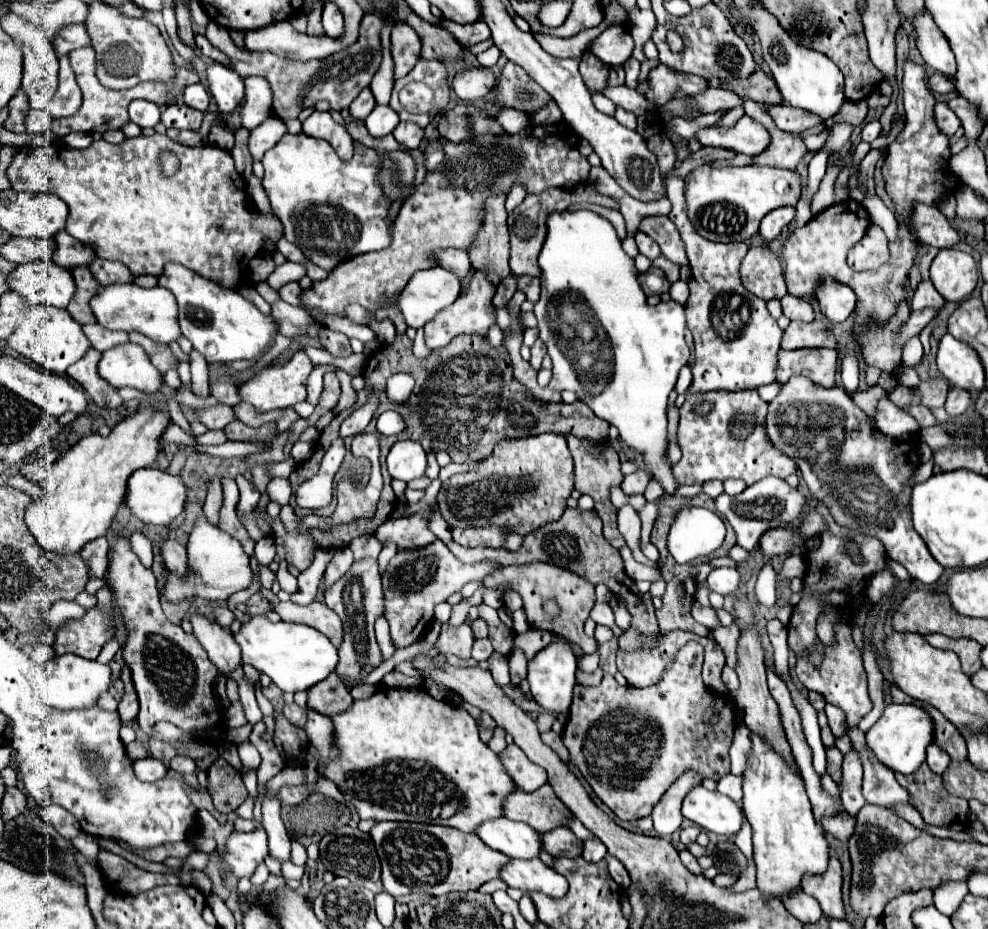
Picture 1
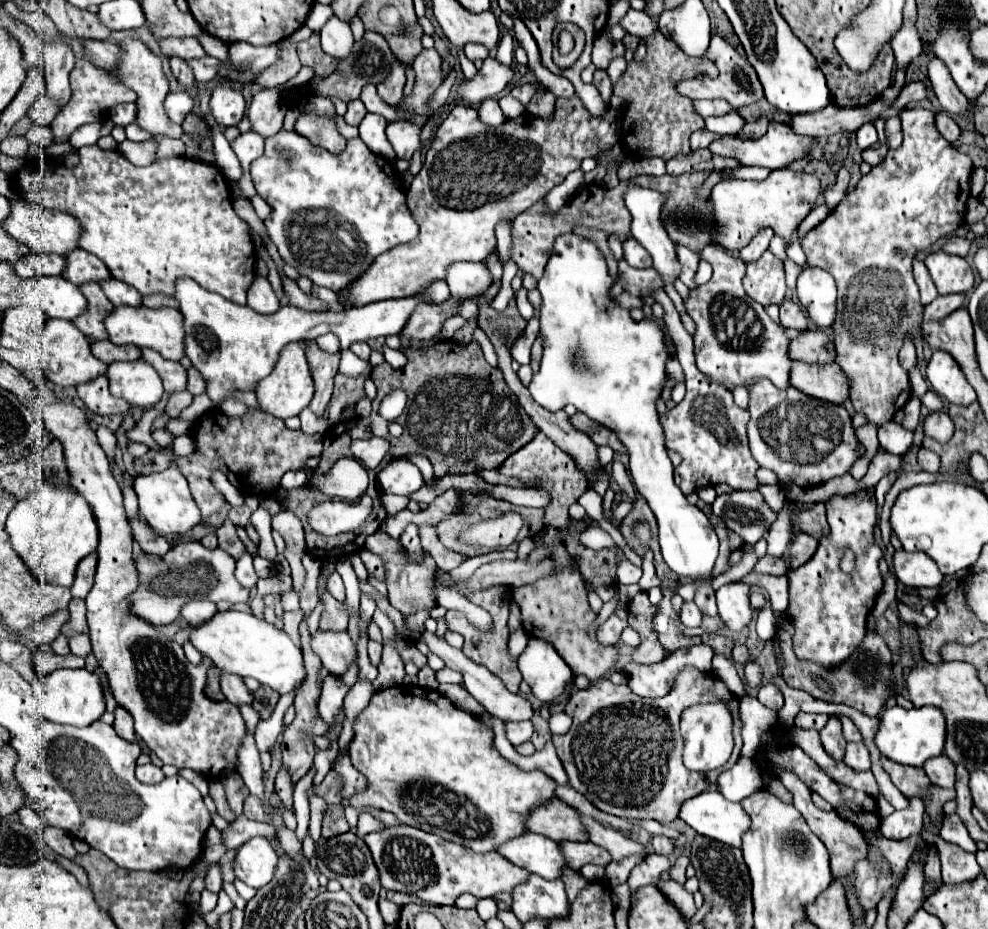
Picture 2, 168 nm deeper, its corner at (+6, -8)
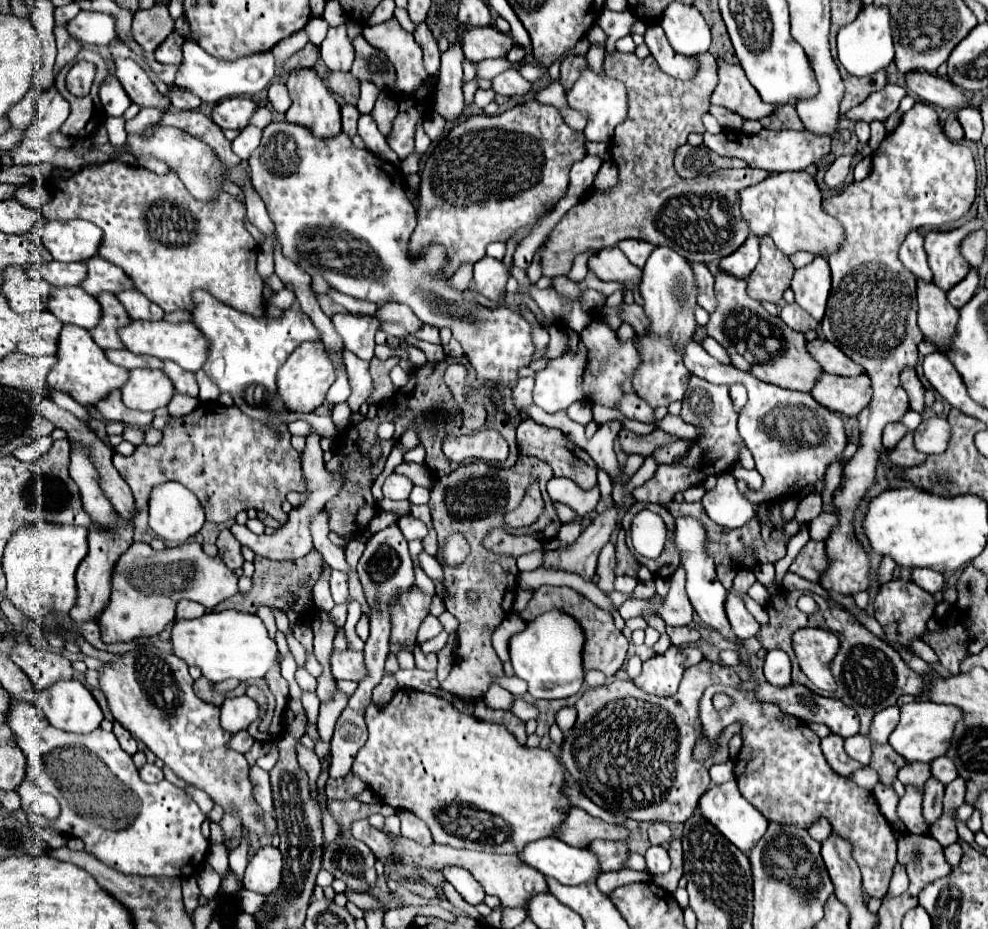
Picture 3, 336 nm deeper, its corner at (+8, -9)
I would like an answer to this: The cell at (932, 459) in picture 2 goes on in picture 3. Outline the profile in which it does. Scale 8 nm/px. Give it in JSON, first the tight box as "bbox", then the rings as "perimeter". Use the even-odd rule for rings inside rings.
{"bbox":[889,431,927,467],"perimeter":[[[909,431],[893,451],[889,451],[889,459],[895,463],[895,465],[901,465],[901,467],[915,467],[919,463],[923,463],[927,459],[927,455],[923,455],[921,451],[915,449],[913,445],[913,431]]]}

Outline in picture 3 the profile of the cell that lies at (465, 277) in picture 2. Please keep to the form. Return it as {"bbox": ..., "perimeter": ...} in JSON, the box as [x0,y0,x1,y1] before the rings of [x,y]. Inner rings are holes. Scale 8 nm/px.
{"bbox":[473,257,509,301],"perimeter":[[[483,257],[473,265],[473,283],[475,291],[485,295],[487,299],[497,301],[499,293],[505,291],[509,273],[501,261],[493,257]]]}

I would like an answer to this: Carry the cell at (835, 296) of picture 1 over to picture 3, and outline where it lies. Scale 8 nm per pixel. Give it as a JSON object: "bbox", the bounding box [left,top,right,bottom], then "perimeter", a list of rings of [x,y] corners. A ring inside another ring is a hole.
{"bbox":[791,257,831,321],"perimeter":[[[815,257],[813,263],[795,271],[791,281],[795,301],[809,313],[813,319],[821,321],[827,307],[827,297],[831,289],[831,271],[823,257]]]}

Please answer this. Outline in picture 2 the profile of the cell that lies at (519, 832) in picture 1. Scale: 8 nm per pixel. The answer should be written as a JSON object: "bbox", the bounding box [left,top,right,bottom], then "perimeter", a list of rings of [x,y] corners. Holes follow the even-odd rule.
{"bbox":[497,832,567,880],"perimeter":[[[525,832],[523,836],[505,842],[505,846],[501,846],[497,852],[505,854],[505,858],[509,858],[513,864],[547,880],[561,878],[563,868],[567,868],[561,846],[535,832]]]}

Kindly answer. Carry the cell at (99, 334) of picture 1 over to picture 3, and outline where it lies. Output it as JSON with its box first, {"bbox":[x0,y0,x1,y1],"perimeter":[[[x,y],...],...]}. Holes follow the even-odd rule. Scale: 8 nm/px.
{"bbox":[105,349,163,369],"perimeter":[[[117,349],[117,351],[105,351],[107,359],[119,367],[125,367],[125,369],[137,369],[137,367],[149,367],[149,369],[163,369],[163,361],[161,359],[155,359],[151,355],[135,355],[127,349]]]}

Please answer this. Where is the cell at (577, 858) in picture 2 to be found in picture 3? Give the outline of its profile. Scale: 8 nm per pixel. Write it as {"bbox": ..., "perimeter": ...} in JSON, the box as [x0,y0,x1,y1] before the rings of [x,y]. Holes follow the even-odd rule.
{"bbox":[587,841,627,871],"perimeter":[[[595,841],[587,849],[597,855],[601,871],[619,871],[627,857],[627,845],[623,841]]]}

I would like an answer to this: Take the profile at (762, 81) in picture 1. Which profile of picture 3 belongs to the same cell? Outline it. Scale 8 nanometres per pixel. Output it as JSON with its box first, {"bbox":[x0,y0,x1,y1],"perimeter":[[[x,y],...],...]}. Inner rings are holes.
{"bbox":[761,105,803,131],"perimeter":[[[793,105],[779,107],[771,115],[763,117],[761,125],[765,129],[797,129],[797,131],[803,129],[803,123],[801,123],[801,119],[799,119],[799,115],[797,115],[797,111],[795,111]]]}

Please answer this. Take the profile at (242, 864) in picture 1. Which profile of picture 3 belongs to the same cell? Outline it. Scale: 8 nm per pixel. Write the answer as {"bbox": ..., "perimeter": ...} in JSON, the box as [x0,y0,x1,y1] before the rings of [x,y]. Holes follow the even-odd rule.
{"bbox":[243,845,281,895],"perimeter":[[[273,845],[261,847],[251,859],[245,869],[243,887],[261,895],[275,891],[281,883],[281,853]]]}

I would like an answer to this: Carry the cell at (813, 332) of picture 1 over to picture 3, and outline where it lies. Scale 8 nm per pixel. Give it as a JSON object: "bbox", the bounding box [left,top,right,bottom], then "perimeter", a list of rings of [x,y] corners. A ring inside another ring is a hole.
{"bbox":[807,337,865,375],"perimeter":[[[823,337],[809,341],[807,351],[823,367],[825,373],[831,373],[831,375],[861,375],[861,373],[865,373],[863,367],[853,363],[839,347],[835,347],[833,343],[829,343]]]}

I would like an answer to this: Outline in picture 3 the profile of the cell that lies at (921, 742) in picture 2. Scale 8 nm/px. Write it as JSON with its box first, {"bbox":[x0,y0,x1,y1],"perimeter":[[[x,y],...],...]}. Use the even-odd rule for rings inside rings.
{"bbox":[889,701,961,763],"perimeter":[[[915,701],[907,703],[901,707],[901,721],[889,735],[889,745],[907,761],[921,761],[921,763],[931,763],[933,759],[945,755],[953,727],[961,719],[959,707],[953,705],[939,705],[931,701]]]}

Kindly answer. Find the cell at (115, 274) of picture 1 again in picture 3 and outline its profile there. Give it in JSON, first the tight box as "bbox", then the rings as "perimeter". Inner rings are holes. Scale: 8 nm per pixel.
{"bbox":[115,289,163,321],"perimeter":[[[137,289],[131,291],[119,291],[119,295],[115,295],[123,307],[127,309],[131,319],[149,319],[149,321],[159,321],[163,319],[163,309],[157,307],[155,303],[151,303],[143,293],[139,293]]]}

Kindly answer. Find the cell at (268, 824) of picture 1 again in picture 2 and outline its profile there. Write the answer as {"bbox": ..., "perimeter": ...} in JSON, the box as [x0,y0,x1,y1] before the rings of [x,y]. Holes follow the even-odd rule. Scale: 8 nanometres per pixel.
{"bbox":[239,734,263,798],"perimeter":[[[245,734],[241,750],[239,750],[239,774],[245,782],[245,786],[249,788],[251,794],[263,798],[263,770],[261,770],[261,760],[259,760],[259,752],[255,746],[255,738],[251,734]]]}

